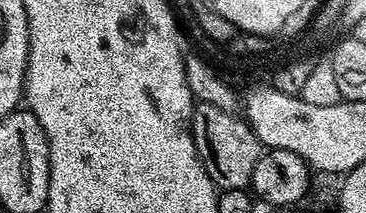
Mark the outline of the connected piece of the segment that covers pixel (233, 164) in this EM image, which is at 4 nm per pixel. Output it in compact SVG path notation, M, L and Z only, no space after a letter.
M197 103L192 109L192 137L202 166L206 166L206 174L210 174L217 189L247 189L251 185L254 166L262 155L262 145L247 119L218 110L218 106Z

